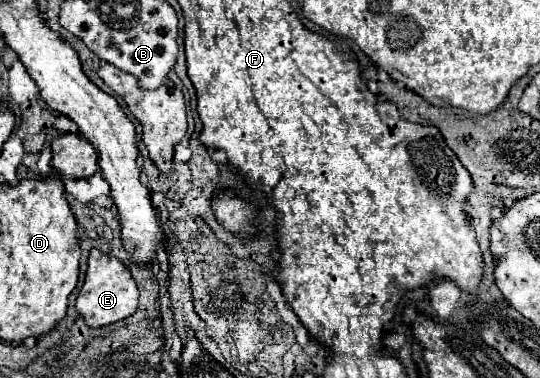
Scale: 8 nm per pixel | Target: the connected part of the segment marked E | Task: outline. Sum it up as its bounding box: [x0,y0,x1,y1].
[76,248,138,328]

